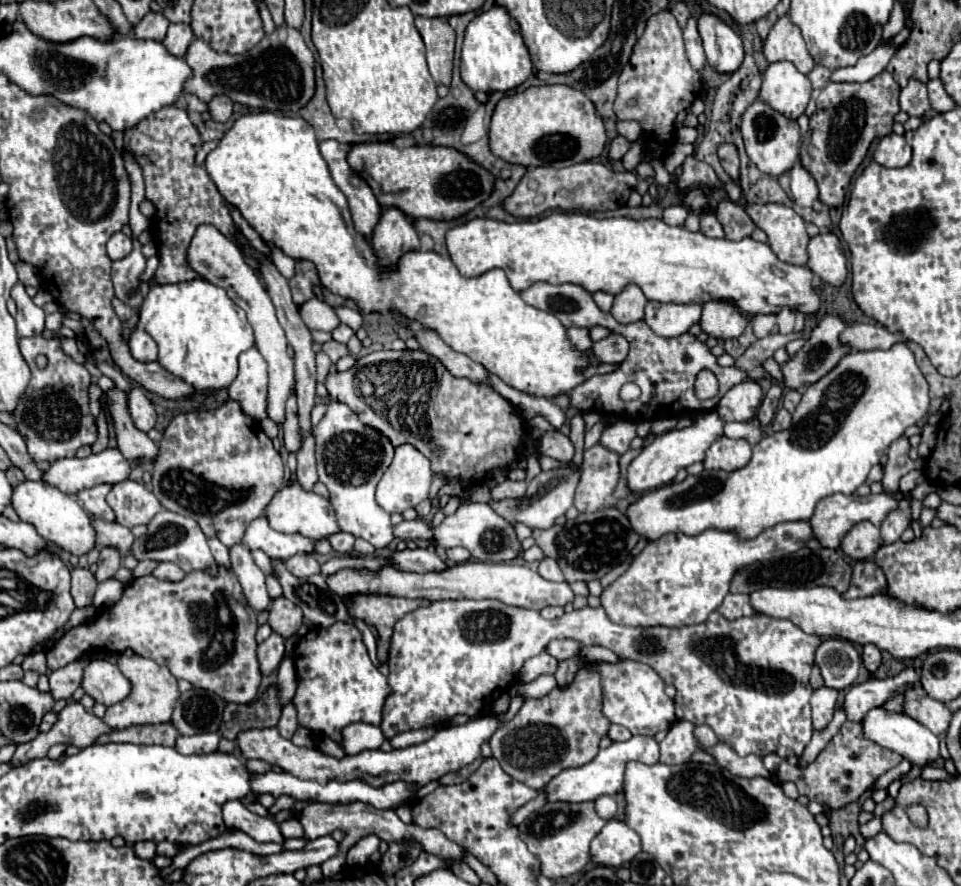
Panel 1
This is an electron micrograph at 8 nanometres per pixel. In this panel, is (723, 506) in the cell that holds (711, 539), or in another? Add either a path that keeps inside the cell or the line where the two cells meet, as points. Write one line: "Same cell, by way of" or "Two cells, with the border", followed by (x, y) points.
Two cells, with the border (673, 533), (686, 534), (687, 536), (698, 536), (699, 534), (705, 532), (705, 530), (710, 529), (732, 530), (739, 535), (739, 538), (754, 538)

